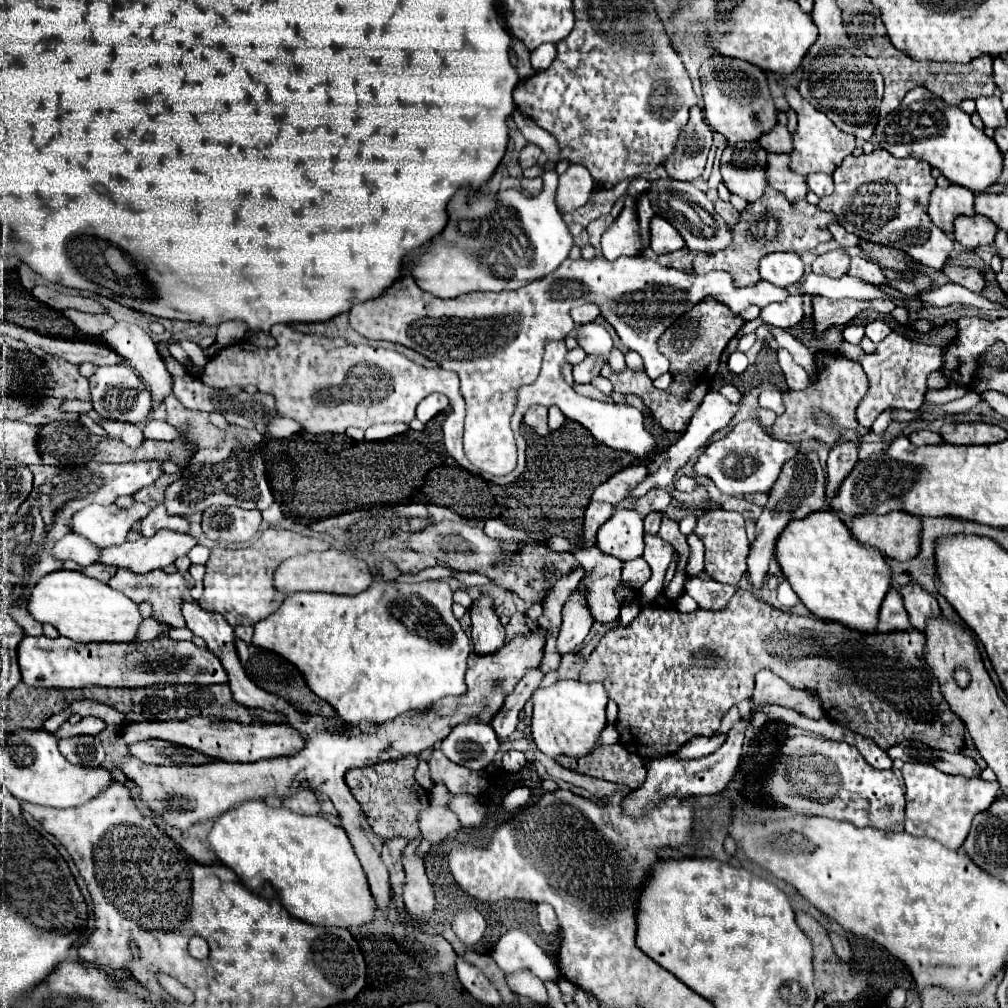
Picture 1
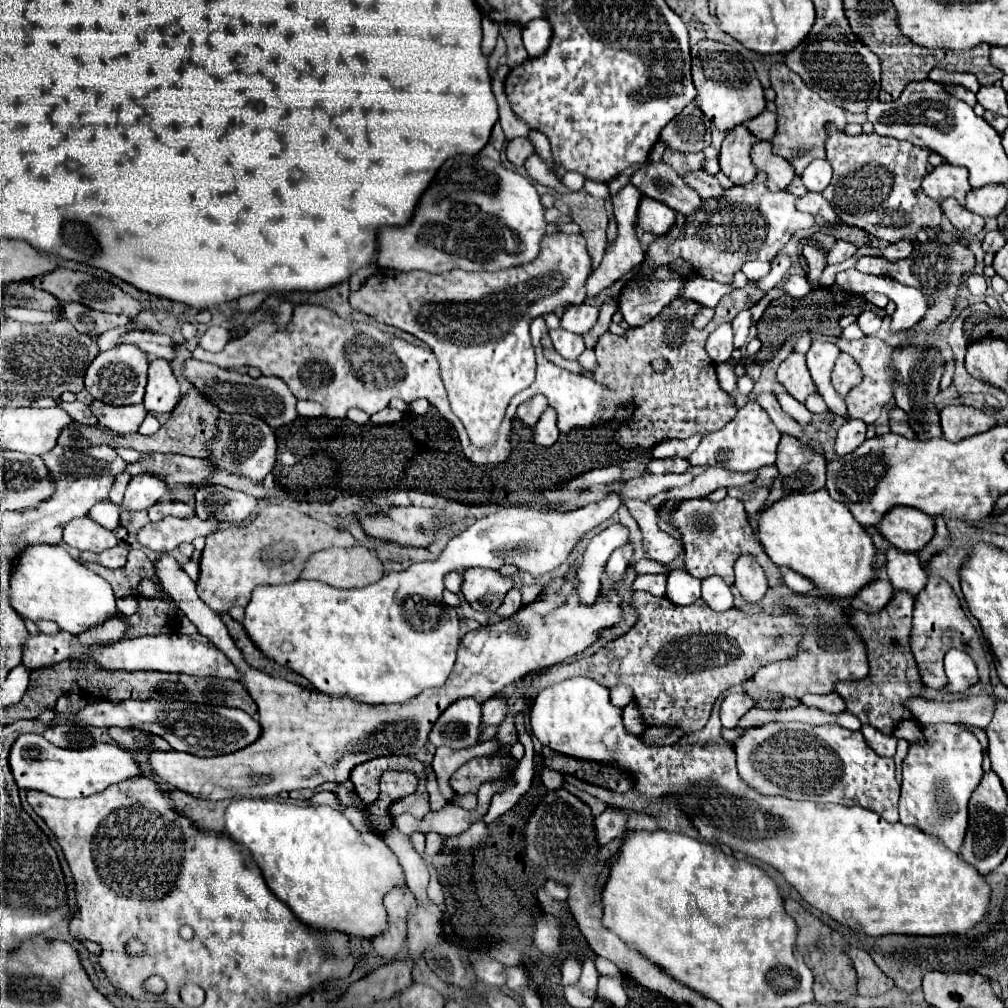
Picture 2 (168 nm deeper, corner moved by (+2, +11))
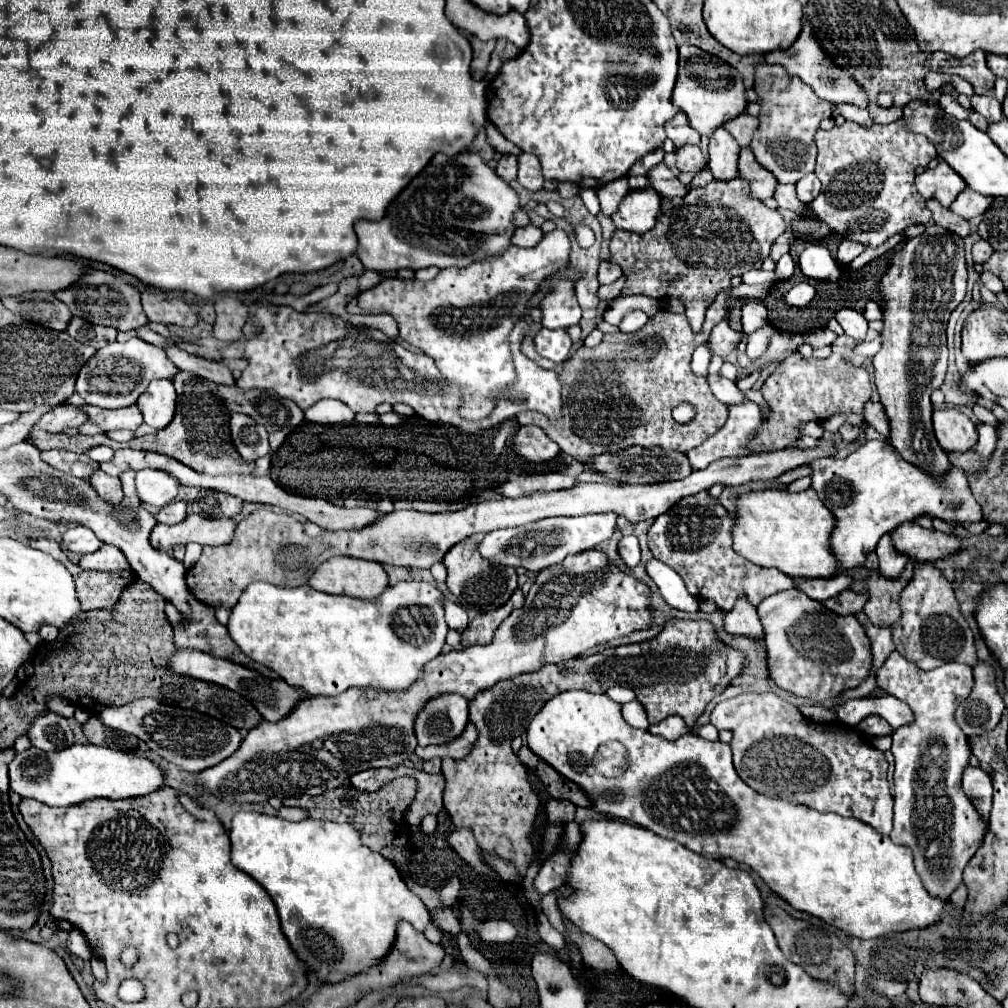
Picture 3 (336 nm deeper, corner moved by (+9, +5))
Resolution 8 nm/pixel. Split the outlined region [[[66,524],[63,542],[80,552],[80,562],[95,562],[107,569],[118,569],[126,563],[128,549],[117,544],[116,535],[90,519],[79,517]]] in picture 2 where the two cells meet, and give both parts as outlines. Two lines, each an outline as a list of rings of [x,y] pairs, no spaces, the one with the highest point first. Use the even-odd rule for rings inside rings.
[[[79,517],[66,524],[63,530],[63,542],[81,552],[100,554],[117,545],[116,535],[102,525],[90,519]]]
[[[117,544],[111,547],[111,549],[104,550],[100,554],[81,552],[79,560],[80,562],[95,562],[103,565],[107,569],[118,569],[126,563],[127,555],[129,555],[128,549],[124,545]]]

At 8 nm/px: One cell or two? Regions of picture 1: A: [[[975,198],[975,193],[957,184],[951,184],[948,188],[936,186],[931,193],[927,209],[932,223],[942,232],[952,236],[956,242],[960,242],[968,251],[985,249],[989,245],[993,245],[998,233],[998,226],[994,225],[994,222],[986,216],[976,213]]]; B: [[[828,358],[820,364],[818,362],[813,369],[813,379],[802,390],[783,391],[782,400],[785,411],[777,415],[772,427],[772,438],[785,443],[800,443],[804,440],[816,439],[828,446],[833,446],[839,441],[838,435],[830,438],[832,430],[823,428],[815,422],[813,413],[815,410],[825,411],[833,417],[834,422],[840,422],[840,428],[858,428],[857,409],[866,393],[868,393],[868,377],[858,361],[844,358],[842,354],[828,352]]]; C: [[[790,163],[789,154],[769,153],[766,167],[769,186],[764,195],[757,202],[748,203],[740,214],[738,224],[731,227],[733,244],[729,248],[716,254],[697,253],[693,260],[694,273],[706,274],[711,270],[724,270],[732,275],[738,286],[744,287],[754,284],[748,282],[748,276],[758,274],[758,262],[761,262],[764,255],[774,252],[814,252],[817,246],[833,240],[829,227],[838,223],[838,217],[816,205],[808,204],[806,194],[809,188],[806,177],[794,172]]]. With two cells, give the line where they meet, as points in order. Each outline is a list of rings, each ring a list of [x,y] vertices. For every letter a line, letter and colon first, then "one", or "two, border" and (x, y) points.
A: two, border (976, 214), (960, 215), (954, 221), (952, 235)
B: one
C: two, border (769, 186), (777, 189), (791, 202), (805, 199)

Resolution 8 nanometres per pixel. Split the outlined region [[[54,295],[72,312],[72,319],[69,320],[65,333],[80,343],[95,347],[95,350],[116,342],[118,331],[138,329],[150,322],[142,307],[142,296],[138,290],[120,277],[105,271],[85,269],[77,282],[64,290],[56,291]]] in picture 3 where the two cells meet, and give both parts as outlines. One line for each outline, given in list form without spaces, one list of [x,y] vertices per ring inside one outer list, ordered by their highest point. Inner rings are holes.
[[[85,269],[77,282],[64,290],[56,291],[57,299],[65,303],[72,316],[85,319],[93,325],[108,326],[118,331],[130,331],[149,324],[142,307],[142,296],[137,289],[118,276],[105,271]]]
[[[72,316],[65,333],[80,343],[88,344],[98,350],[116,342],[117,332],[118,330],[113,327],[93,325],[85,319]]]

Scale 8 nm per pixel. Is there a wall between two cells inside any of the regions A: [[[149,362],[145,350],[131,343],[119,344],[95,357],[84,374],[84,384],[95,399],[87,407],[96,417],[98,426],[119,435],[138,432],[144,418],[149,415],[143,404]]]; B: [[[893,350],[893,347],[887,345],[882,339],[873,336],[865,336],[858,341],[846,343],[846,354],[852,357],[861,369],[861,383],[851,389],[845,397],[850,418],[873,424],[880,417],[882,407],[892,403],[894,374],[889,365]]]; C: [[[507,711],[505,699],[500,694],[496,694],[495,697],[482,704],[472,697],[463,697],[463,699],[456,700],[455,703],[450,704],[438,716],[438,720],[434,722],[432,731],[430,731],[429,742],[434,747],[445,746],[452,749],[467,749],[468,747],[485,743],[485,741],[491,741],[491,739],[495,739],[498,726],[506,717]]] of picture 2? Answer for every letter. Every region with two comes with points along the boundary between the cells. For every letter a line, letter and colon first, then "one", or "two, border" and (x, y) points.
A: two, border (95, 400), (103, 400), (116, 405), (142, 402)
B: one
C: two, border (481, 704), (480, 724), (477, 743)

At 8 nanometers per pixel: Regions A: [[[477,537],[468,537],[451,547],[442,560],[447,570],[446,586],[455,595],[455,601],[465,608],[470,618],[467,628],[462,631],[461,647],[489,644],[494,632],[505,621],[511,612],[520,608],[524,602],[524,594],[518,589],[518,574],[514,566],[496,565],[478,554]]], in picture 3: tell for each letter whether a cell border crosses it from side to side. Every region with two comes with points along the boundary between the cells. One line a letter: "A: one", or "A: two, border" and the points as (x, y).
A: two, border (516, 587), (505, 602), (492, 610), (476, 615), (470, 620)

